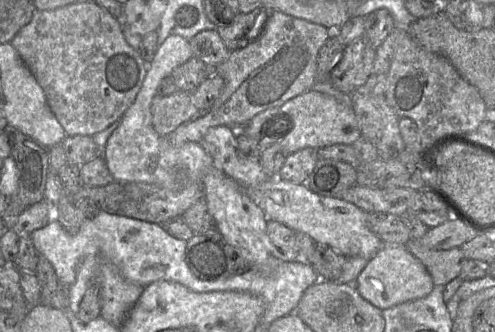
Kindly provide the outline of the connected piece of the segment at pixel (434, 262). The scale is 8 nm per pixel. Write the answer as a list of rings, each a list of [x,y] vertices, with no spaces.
[[[411,240],[406,244],[410,252],[421,261],[431,276],[435,286],[445,286],[460,275],[467,261],[461,248],[449,250],[429,250],[419,240]]]

